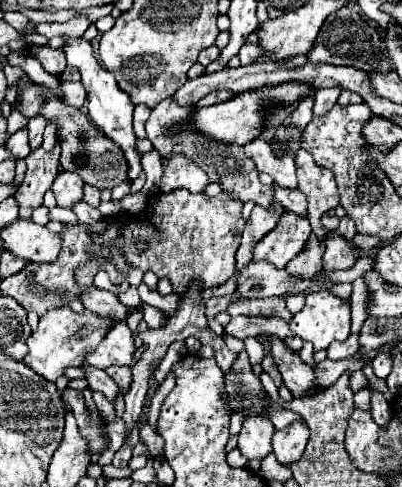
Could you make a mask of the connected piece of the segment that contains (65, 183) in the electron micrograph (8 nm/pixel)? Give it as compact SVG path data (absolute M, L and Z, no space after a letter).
M58 172L54 184L52 184L52 192L58 200L58 206L62 208L72 208L72 204L76 204L78 200L82 200L82 178L78 178L78 174L74 172Z

